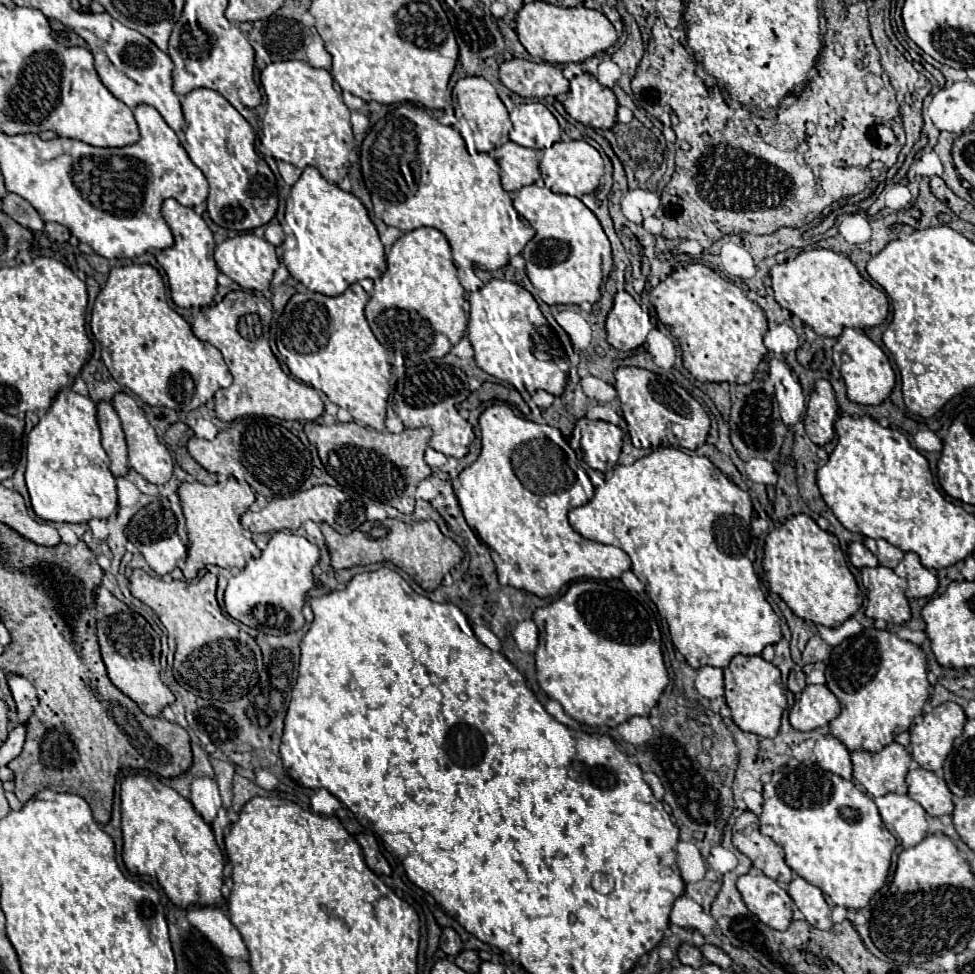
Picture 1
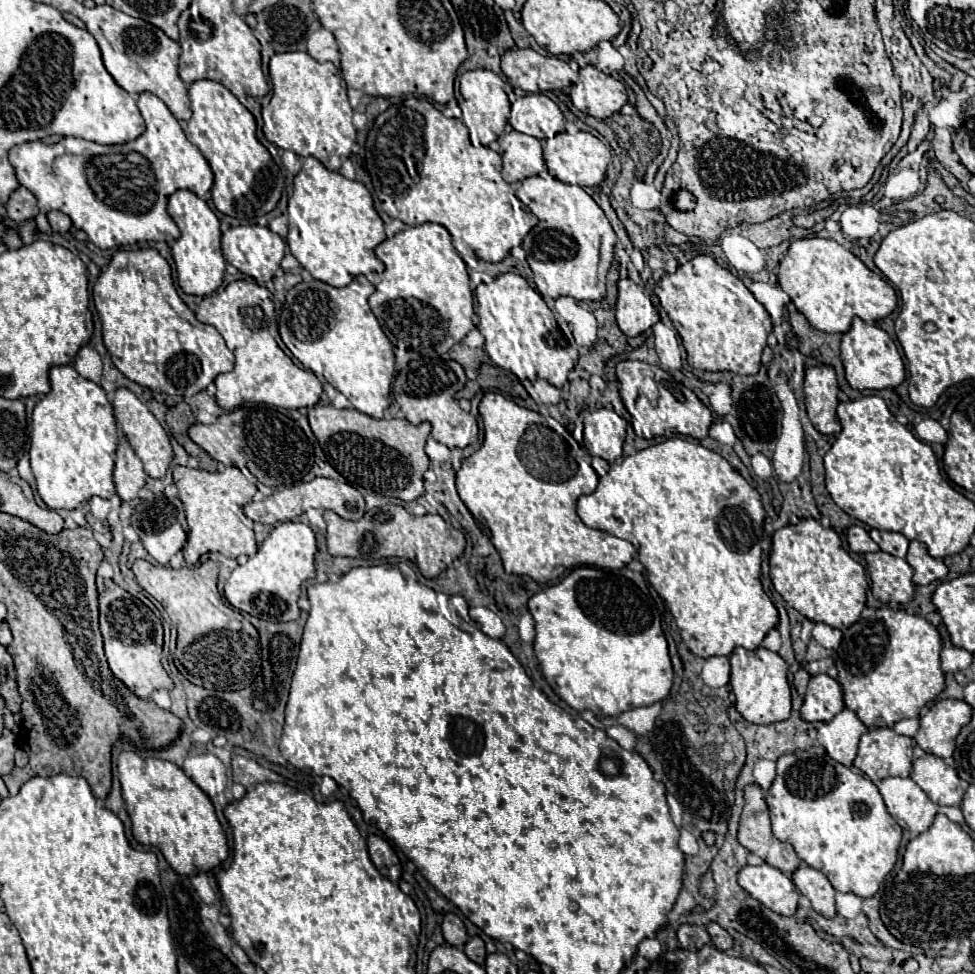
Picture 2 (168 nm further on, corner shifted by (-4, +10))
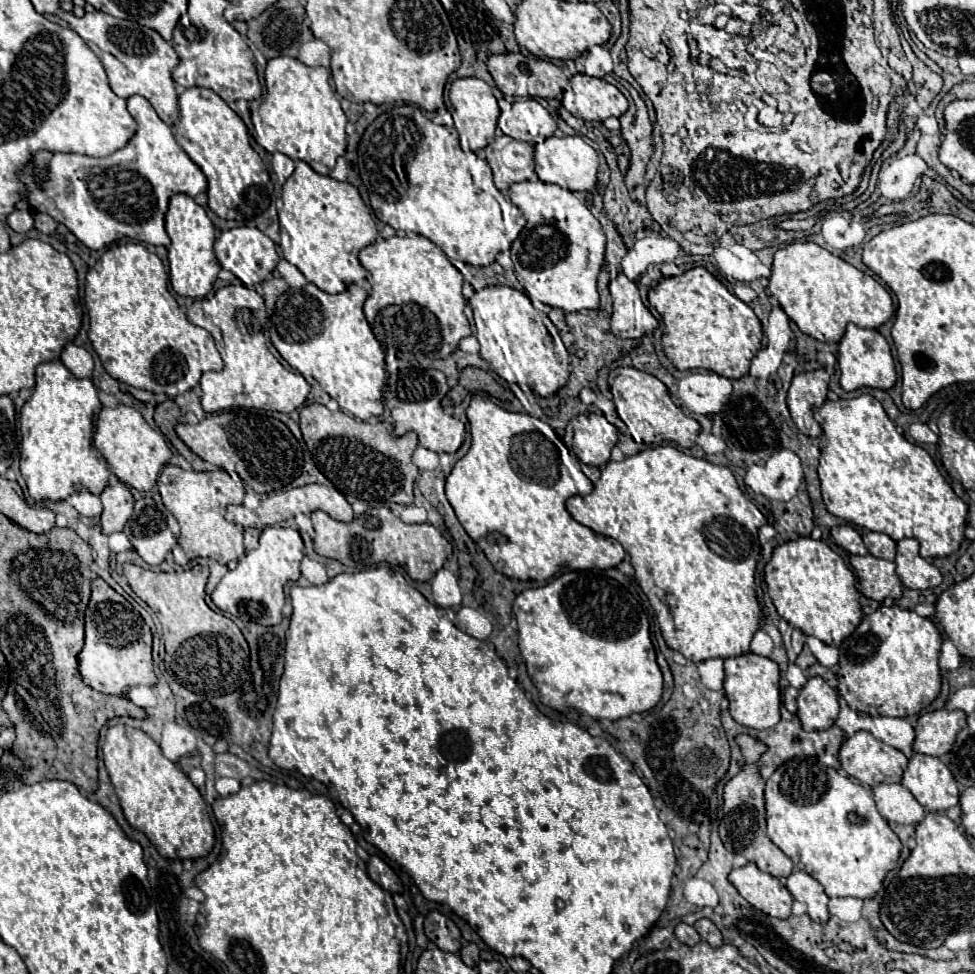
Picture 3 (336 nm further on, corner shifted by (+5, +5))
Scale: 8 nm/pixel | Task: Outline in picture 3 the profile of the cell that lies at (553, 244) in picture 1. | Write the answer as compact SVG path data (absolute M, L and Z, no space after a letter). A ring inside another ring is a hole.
M521 181L509 189L509 199L527 217L525 229L511 245L515 273L527 295L563 311L597 309L600 297L595 281L604 264L606 249L601 223L569 189L559 185Z

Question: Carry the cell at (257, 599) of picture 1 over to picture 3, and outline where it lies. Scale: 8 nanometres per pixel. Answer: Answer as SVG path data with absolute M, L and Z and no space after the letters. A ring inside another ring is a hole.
M265 527L259 537L259 547L249 551L233 571L229 571L215 587L211 599L213 603L229 613L237 615L241 621L253 621L261 625L279 625L283 621L285 603L285 583L297 581L301 577L299 565L303 559L303 539L297 529L285 527Z

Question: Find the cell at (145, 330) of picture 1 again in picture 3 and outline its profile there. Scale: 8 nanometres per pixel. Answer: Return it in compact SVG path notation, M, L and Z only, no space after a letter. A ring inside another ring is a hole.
M125 243L111 245L109 249L105 249L97 265L87 273L85 305L91 321L89 339L93 343L93 349L101 357L105 371L117 381L151 393L165 393L167 397L177 397L197 387L205 371L223 369L223 359L215 347L213 337L205 329L187 321L185 313L179 309L177 301L169 293L167 273L161 259L155 253L149 253L143 245Z

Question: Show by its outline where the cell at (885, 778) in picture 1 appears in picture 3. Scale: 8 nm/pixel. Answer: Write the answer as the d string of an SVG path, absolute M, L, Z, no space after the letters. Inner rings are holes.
M857 731L853 737L843 741L841 751L839 751L839 761L847 775L851 775L871 787L875 787L879 783L899 783L901 775L907 767L907 757L903 755L903 751L875 739L869 731Z

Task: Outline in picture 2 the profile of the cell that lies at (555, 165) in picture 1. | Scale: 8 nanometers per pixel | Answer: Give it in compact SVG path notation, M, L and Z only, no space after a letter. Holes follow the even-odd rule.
M578 132L578 134L556 134L554 138L546 138L540 140L543 147L544 160L548 166L548 172L558 178L560 182L566 184L576 184L576 186L598 186L604 176L606 176L606 168L610 164L610 150L606 148L604 142L600 142L596 136L592 136L590 132Z

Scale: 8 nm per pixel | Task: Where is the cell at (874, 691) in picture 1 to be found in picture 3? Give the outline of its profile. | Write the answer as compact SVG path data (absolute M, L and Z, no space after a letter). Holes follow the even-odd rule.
M899 605L879 607L871 615L863 617L857 629L841 643L839 647L839 695L847 701L847 705L871 717L887 715L887 717L911 717L917 715L921 709L931 705L941 689L941 675L939 675L939 647L941 647L941 633L933 625L931 619L919 617L915 611L903 609Z

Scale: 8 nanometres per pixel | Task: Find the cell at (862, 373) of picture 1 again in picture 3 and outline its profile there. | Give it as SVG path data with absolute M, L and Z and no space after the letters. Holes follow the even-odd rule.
M853 323L847 325L843 339L839 341L839 369L841 369L841 387L845 391L855 391L859 387L875 387L875 389L891 389L897 381L895 363L891 357L889 343L875 329L861 329Z

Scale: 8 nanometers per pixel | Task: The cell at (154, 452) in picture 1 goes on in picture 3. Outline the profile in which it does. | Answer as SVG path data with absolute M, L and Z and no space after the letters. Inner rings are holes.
M117 405L115 409L103 407L99 411L95 427L95 447L103 455L115 477L139 491L153 489L161 469L171 459L171 449L167 447L165 437L155 431L137 409L127 405Z

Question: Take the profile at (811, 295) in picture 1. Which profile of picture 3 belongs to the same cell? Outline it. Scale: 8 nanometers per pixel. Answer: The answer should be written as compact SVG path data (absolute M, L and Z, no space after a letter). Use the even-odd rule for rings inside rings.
M813 241L791 243L775 253L767 289L789 319L793 319L805 335L811 335L817 341L837 343L843 337L847 323L877 329L893 315L891 295L881 283Z

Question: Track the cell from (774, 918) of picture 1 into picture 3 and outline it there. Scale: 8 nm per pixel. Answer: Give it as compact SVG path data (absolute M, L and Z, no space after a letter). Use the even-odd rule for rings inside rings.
M755 863L733 869L729 873L729 881L743 899L747 899L755 909L763 911L765 915L781 919L791 915L793 897L787 887L781 885L777 877L761 871Z

